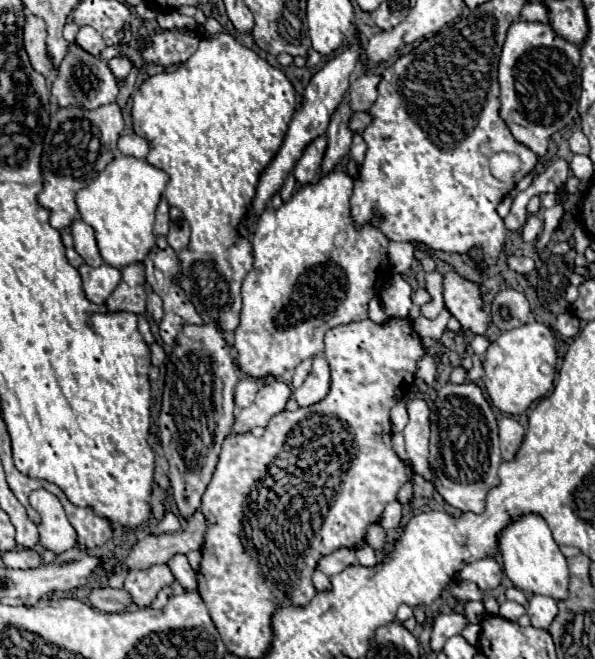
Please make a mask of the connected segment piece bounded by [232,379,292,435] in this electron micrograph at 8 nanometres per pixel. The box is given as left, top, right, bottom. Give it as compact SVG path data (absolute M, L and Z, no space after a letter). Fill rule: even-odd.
M274 379L268 385L262 385L256 401L250 407L236 411L232 433L244 435L244 433L250 433L252 427L258 427L258 425L266 427L268 421L284 409L290 395L292 395L292 391L284 381Z

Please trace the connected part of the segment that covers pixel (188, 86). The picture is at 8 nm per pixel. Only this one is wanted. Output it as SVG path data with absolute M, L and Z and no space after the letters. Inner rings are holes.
M230 33L204 35L198 49L184 63L148 77L132 97L134 131L150 143L146 161L168 173L170 181L164 195L170 205L184 213L192 227L190 245L180 251L180 287L202 319L218 321L224 331L234 331L240 321L240 285L254 261L250 239L240 237L238 225L254 199L260 173L268 167L284 141L294 109L296 91L286 73L258 57Z

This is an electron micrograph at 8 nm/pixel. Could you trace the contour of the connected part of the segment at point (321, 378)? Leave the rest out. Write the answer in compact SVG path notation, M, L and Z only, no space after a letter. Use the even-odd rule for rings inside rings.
M316 355L312 359L310 375L302 383L302 387L294 389L294 399L298 401L300 407L308 407L308 405L314 405L314 403L322 401L326 397L328 389L330 389L328 363L326 363L326 359L322 355Z

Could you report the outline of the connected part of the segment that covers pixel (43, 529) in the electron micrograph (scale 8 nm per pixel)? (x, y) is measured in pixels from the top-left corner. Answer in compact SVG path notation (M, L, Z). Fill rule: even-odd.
M38 489L30 495L32 507L40 513L42 521L38 525L40 543L44 549L52 549L54 553L62 553L76 545L76 529L66 519L66 513L56 495Z

